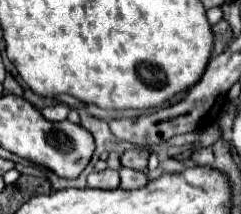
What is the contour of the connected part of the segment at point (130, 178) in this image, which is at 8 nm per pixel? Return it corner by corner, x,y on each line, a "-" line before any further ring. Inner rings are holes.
121,169
121,187
125,189
137,189
137,187
143,187
147,185
147,175
143,171
135,171
135,169

